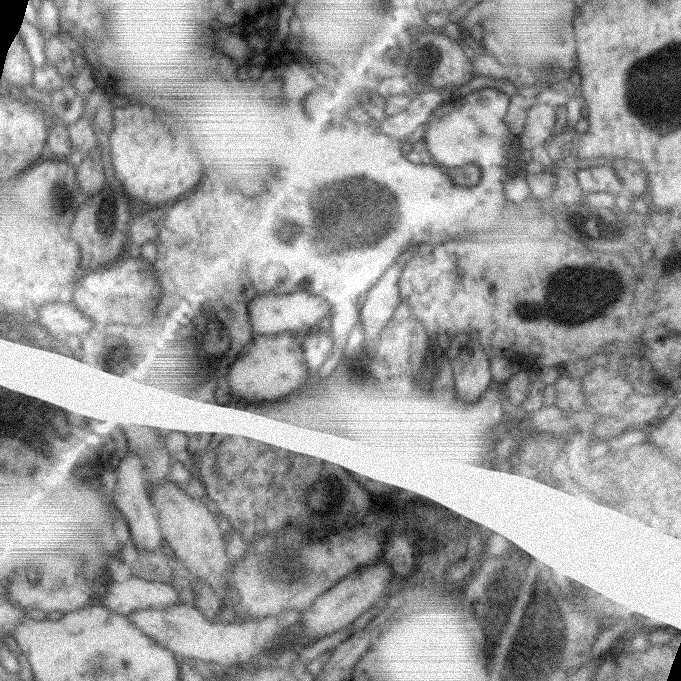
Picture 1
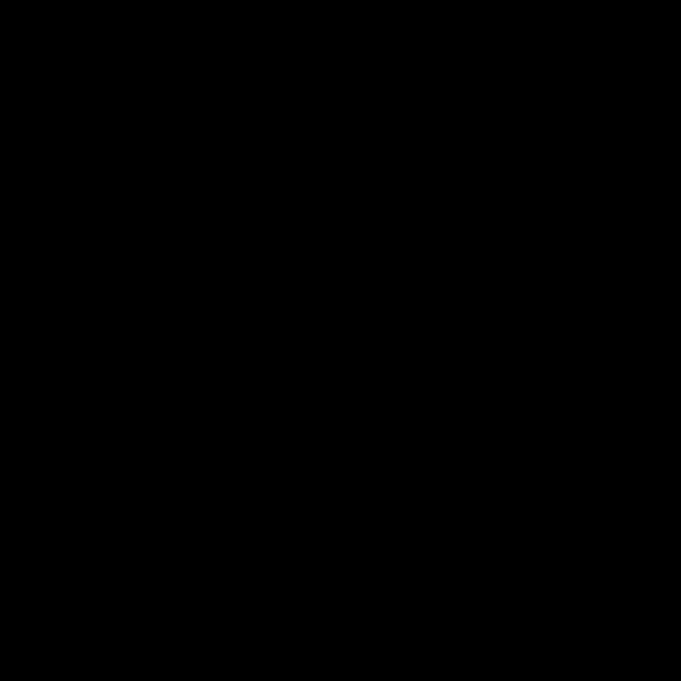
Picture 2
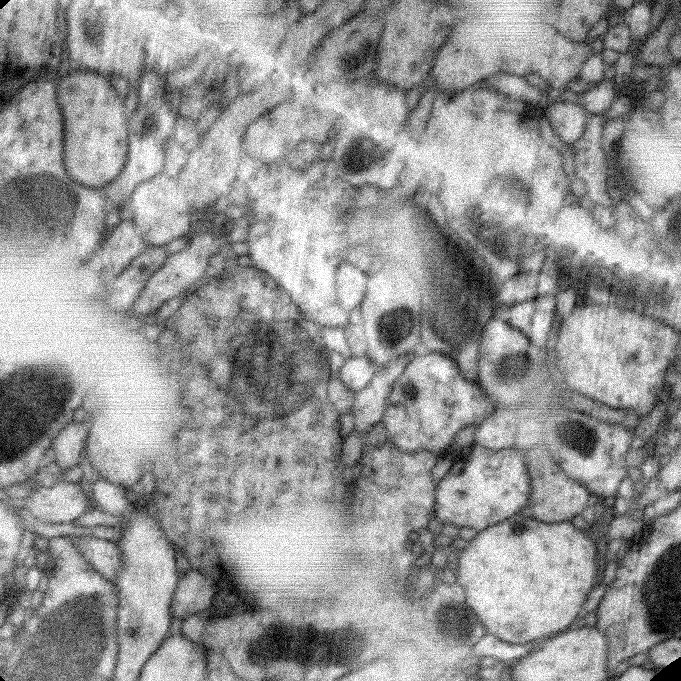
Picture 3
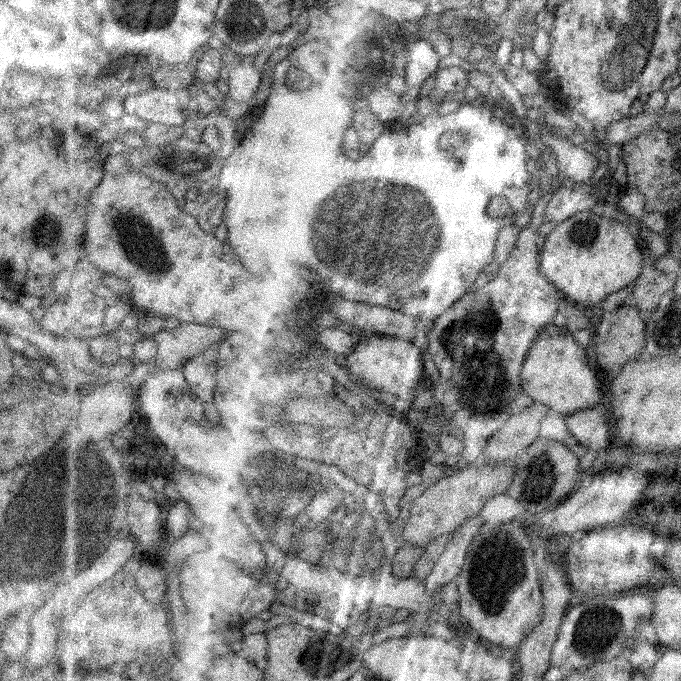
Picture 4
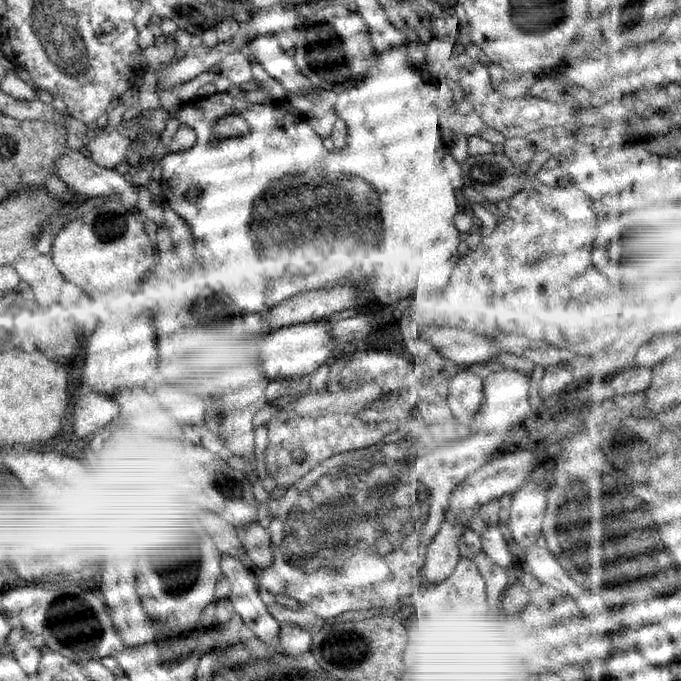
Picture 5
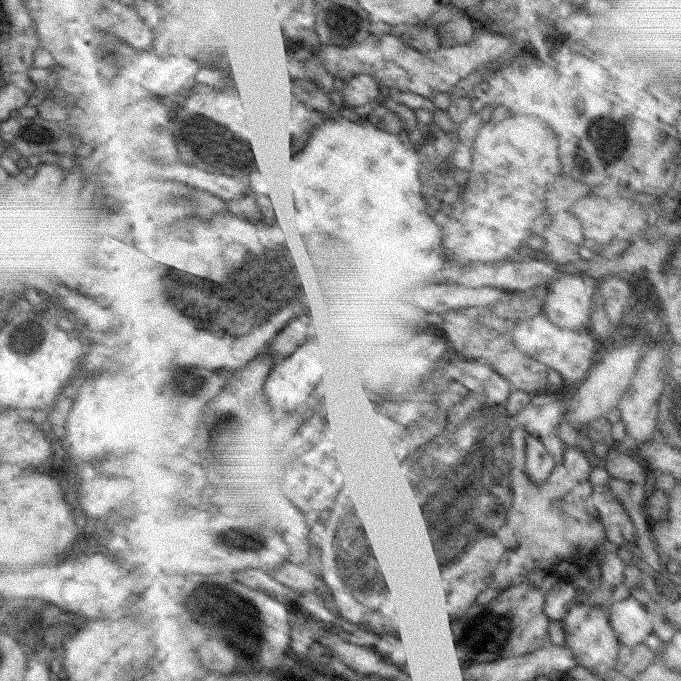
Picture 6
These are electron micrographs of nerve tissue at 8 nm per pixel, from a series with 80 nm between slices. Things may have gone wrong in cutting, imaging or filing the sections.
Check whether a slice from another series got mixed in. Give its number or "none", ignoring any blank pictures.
3

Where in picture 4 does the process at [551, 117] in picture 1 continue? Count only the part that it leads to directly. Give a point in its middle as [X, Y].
[244, 82]

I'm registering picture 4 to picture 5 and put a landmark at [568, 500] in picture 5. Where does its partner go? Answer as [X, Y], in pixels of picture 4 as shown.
[98, 488]

